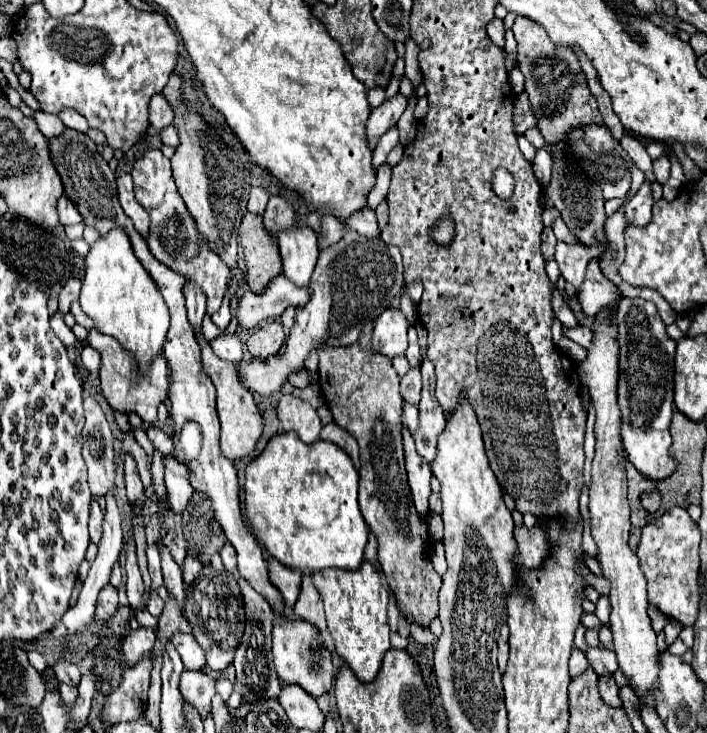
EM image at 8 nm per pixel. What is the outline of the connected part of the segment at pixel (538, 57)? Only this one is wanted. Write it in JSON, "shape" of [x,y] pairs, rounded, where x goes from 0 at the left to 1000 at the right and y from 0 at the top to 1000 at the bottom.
{"shape":[[[743,23],[728,26],[726,45],[731,53],[731,86],[743,105],[743,127],[771,195],[782,198],[799,192],[810,176],[827,171],[853,171],[844,138],[830,119],[827,100],[822,97],[813,72],[805,64],[785,61],[762,31]]]}

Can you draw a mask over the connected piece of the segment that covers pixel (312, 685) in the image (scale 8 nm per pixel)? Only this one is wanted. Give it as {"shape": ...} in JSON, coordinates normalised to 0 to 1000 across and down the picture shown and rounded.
{"shape":[[[392,842],[392,853],[386,855],[386,905],[400,935],[423,935],[443,954],[463,945],[471,935],[471,907],[468,891],[457,880],[457,869],[426,844],[414,842]]]}

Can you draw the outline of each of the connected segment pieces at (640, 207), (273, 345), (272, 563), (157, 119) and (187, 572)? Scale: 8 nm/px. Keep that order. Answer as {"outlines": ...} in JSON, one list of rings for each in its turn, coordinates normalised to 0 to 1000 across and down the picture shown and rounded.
{"outlines":[[[[912,247],[907,252],[907,258],[901,261],[901,266],[884,280],[884,299],[890,307],[898,310],[912,310],[921,302],[921,282],[924,282],[924,271],[921,271],[921,250]]],[[[383,438],[378,441],[375,446],[364,449],[352,468],[349,468],[349,476],[358,487],[380,487],[380,484],[395,484],[397,482],[397,473],[403,468],[403,452],[400,452],[400,443],[392,441],[392,438]]],[[[380,763],[380,787],[383,787],[383,795],[397,806],[400,812],[400,820],[403,820],[403,834],[406,836],[414,836],[414,825],[423,814],[423,806],[426,806],[426,790],[429,790],[429,782],[423,776],[412,776],[412,774],[403,774],[397,771],[395,765],[389,763]]],[[[231,127],[216,130],[214,146],[211,146],[211,165],[214,165],[214,173],[222,179],[228,179],[245,168],[245,149],[236,141],[236,135],[231,132]]],[[[264,757],[262,763],[262,771],[259,771],[259,790],[262,795],[267,798],[270,790],[276,790],[281,784],[281,779],[287,776],[287,765],[281,760],[273,760],[273,757]]]]}

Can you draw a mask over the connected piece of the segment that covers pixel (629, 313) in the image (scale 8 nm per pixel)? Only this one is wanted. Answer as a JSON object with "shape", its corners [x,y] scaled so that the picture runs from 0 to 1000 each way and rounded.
{"shape":[[[878,408],[876,411],[876,555],[881,566],[878,577],[878,593],[881,607],[887,613],[890,629],[898,634],[898,640],[924,656],[943,653],[958,640],[958,626],[949,623],[949,593],[946,593],[946,577],[952,566],[952,487],[958,468],[943,457],[941,441],[935,438],[929,419],[921,411],[912,408]]]}

